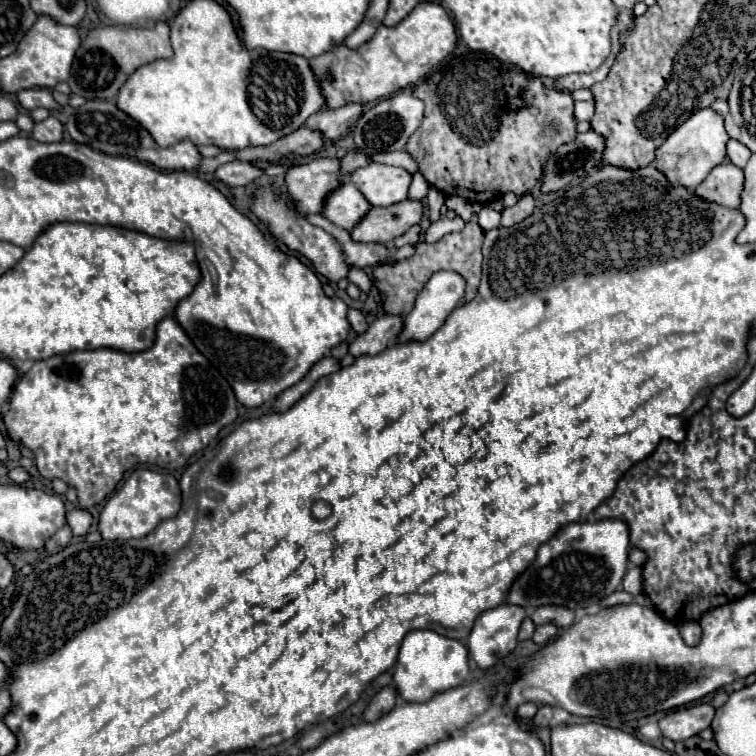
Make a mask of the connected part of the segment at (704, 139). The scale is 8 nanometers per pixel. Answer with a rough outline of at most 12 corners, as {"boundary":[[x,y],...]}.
{"boundary":[[704,108],[656,150],[674,188],[694,190],[724,160],[724,118]]}

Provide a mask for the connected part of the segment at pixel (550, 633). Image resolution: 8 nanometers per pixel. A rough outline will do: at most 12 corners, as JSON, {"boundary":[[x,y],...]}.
{"boundary":[[554,624],[536,626],[532,640],[542,644],[554,640],[558,628]]}

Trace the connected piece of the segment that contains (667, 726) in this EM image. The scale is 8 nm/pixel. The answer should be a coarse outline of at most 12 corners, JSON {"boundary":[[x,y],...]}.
{"boundary":[[698,706],[668,712],[658,726],[664,738],[696,736],[708,728],[714,708]]}

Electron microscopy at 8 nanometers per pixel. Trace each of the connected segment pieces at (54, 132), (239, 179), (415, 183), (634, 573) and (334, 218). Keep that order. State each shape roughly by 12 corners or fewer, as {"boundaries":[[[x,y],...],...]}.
{"boundaries":[[[54,116],[34,124],[32,138],[62,140],[64,126]],[[228,162],[216,178],[228,186],[248,186],[264,174],[252,162]],[[416,174],[410,184],[408,198],[420,200],[426,196],[426,180]],[[630,566],[622,590],[636,596],[642,592],[642,568]],[[350,178],[326,194],[322,214],[352,230],[370,204]]]}

